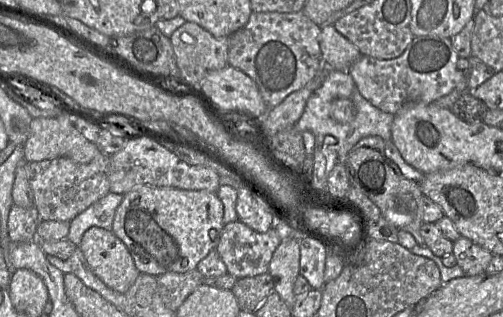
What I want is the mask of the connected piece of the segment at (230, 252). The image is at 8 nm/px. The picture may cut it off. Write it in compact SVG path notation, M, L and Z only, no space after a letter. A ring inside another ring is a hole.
M237 220L224 225L215 250L225 263L227 273L242 279L268 273L270 261L280 243L281 238L274 228L259 233Z

